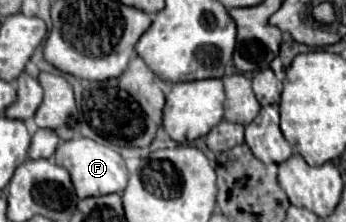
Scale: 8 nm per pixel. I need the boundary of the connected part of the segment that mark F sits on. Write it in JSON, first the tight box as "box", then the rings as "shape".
{"box":[55,137,127,197],"shape":[[[77,137],[77,139],[69,139],[63,141],[57,147],[55,153],[55,163],[65,167],[71,175],[73,187],[77,197],[99,197],[99,195],[109,195],[109,193],[121,193],[127,185],[127,167],[125,167],[125,159],[115,153],[113,149],[87,139],[87,137]]]}

